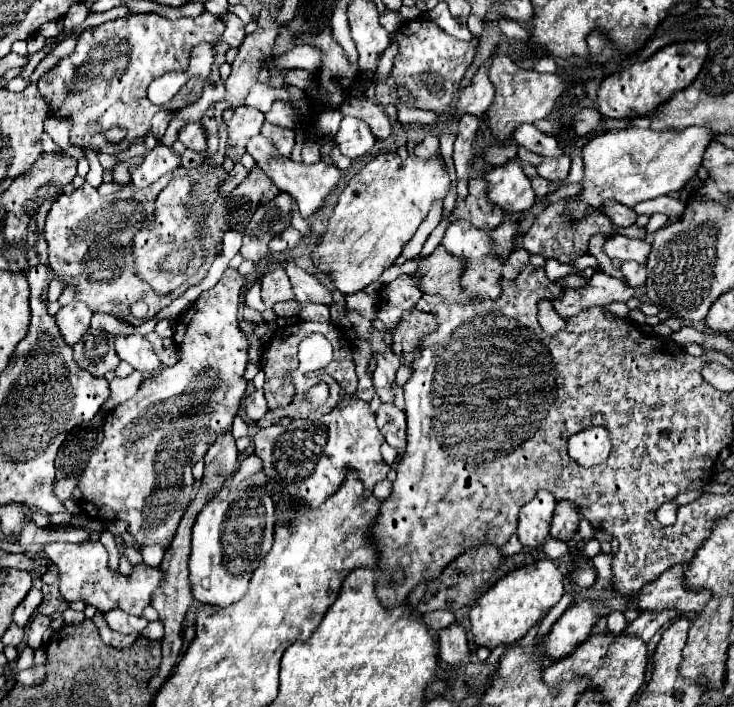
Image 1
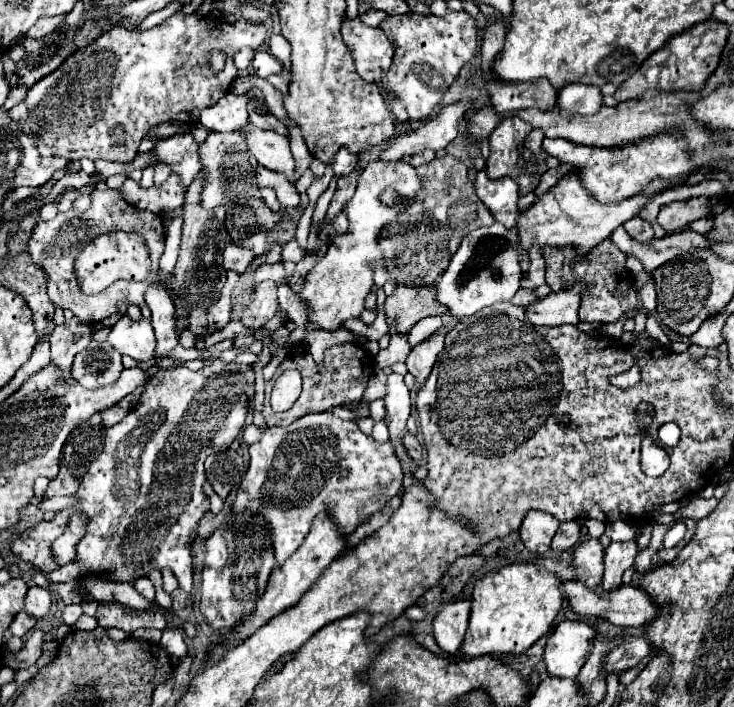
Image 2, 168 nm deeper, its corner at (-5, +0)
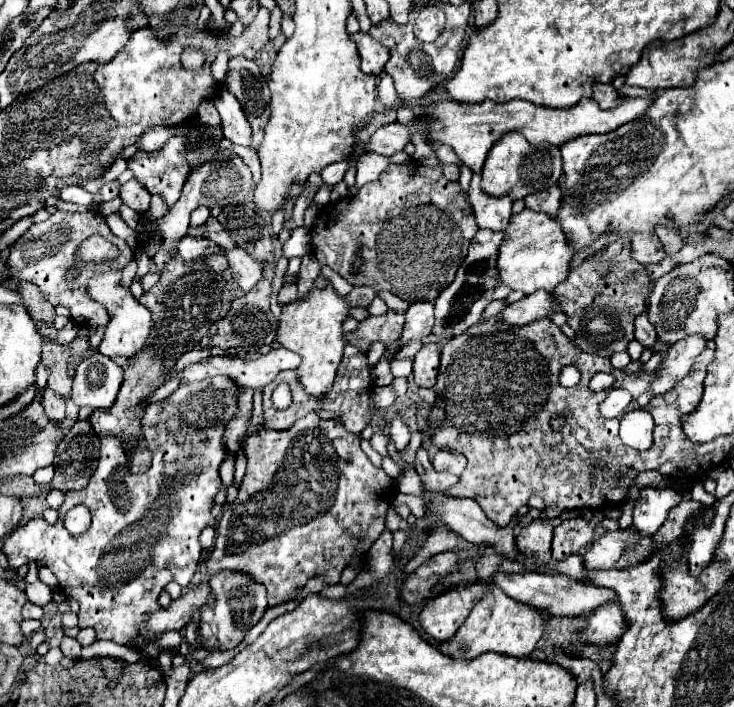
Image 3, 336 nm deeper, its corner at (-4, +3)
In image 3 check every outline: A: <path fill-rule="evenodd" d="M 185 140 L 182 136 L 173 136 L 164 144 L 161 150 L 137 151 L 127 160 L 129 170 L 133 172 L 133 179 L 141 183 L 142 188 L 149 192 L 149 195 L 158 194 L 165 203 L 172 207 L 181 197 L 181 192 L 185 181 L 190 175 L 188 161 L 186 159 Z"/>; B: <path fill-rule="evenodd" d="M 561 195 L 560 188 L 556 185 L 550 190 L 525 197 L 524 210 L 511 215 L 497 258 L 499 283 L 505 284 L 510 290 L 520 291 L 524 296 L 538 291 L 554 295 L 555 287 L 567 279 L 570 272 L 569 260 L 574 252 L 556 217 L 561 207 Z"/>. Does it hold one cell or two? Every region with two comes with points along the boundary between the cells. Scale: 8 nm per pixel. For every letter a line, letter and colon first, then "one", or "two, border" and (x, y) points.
A: one
B: two, border (525, 207), (546, 213), (551, 217), (556, 217)

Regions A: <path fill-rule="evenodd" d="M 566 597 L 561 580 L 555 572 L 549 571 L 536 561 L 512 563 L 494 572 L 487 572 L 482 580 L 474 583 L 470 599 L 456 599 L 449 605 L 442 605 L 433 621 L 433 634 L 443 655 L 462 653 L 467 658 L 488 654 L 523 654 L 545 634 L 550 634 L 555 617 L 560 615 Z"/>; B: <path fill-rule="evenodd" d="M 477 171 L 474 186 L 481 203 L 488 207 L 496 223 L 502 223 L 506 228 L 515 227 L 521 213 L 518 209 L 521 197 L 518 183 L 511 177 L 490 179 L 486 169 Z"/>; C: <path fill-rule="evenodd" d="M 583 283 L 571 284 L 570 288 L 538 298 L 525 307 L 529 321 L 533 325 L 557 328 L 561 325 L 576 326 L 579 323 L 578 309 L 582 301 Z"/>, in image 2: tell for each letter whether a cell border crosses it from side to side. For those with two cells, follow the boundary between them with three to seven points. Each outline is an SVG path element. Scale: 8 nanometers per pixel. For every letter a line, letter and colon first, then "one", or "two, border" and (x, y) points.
A: two, border (470, 599), (468, 624), (459, 648), (460, 652)
B: one
C: one

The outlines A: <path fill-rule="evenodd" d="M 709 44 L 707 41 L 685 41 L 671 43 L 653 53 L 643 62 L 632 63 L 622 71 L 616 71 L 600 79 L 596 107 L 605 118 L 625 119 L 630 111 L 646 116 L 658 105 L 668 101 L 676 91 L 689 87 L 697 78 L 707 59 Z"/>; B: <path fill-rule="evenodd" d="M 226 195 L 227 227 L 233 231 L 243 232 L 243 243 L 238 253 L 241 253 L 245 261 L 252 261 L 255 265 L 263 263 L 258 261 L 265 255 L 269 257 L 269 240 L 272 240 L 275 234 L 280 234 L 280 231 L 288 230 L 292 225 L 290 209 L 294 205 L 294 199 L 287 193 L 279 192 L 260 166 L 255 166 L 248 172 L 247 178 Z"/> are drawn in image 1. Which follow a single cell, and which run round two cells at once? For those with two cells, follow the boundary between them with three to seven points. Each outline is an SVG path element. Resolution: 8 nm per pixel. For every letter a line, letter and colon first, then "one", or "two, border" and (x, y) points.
A: one
B: two, border (280, 194), (263, 202), (253, 212), (244, 228), (244, 232)

